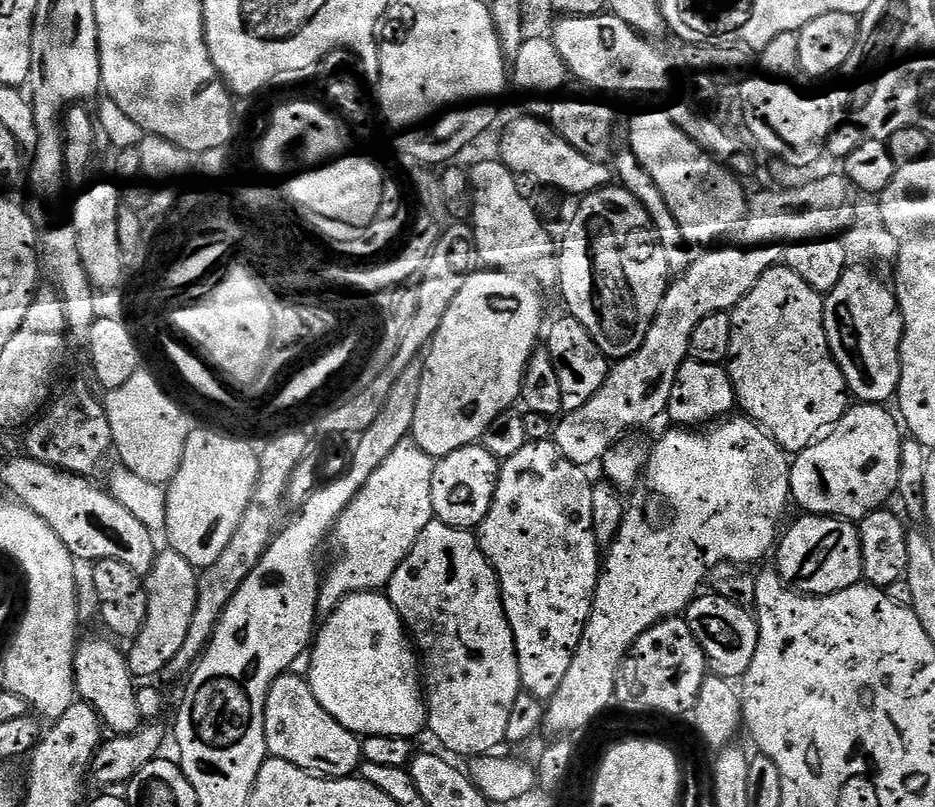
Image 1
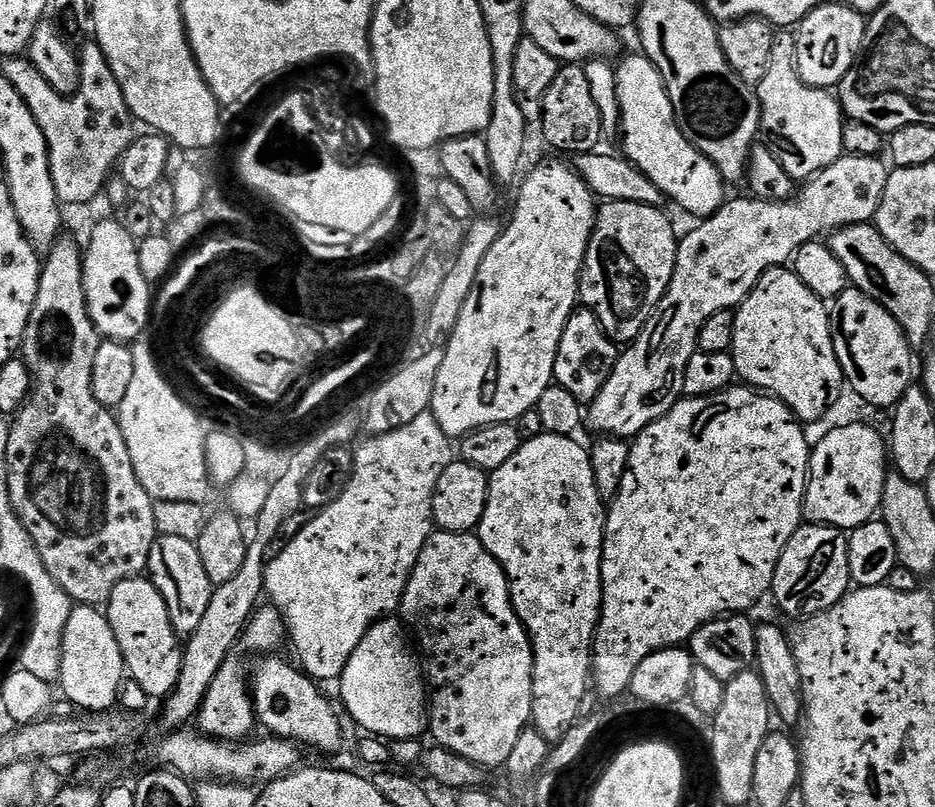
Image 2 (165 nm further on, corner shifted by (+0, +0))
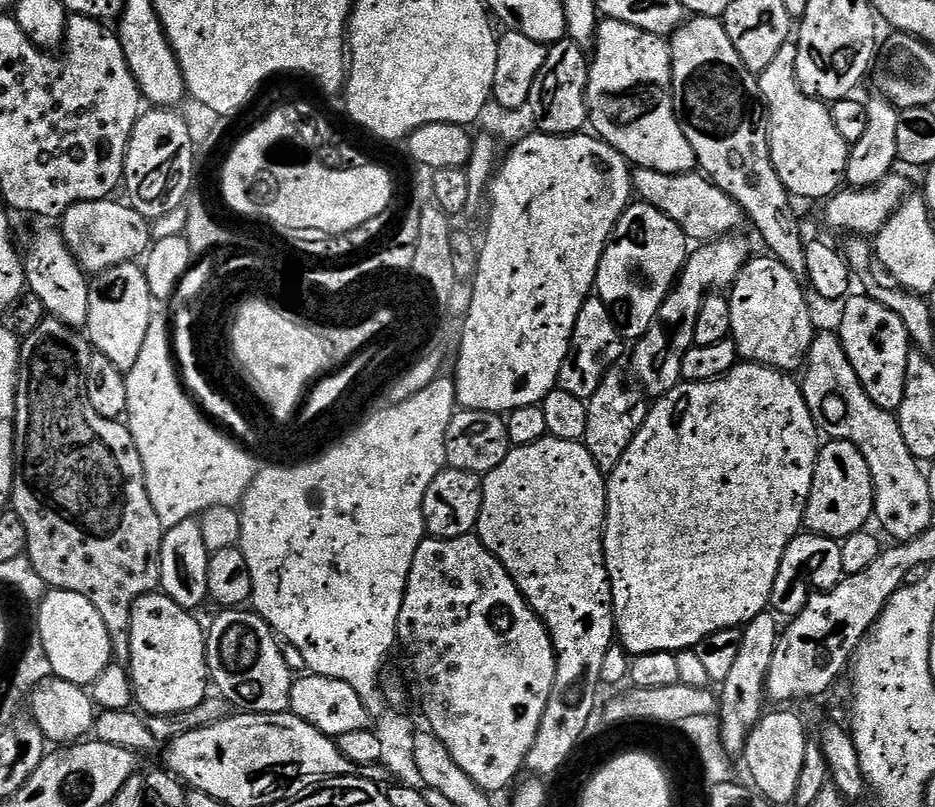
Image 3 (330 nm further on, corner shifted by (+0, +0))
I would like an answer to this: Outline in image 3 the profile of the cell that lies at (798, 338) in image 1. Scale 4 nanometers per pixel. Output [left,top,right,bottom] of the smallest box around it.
[730,255,818,374]

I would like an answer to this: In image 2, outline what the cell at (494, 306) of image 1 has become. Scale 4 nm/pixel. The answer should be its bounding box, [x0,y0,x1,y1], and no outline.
[432,164,598,438]

